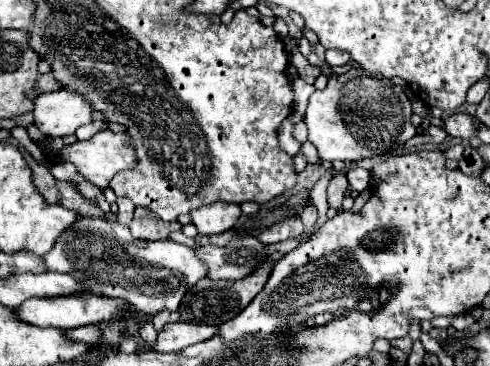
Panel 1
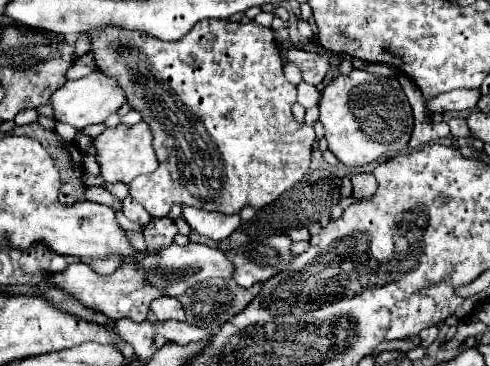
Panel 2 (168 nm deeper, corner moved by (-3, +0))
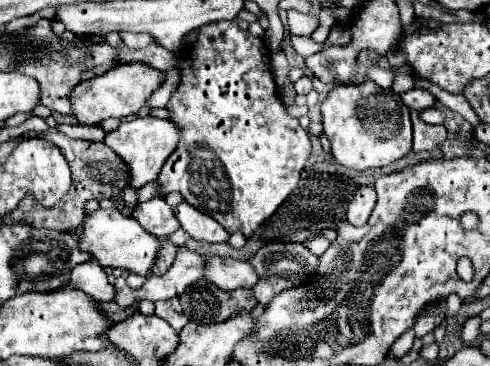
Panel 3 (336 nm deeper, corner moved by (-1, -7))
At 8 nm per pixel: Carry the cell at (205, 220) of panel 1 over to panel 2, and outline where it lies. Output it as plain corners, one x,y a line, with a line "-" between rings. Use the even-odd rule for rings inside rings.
183,206
183,218
187,220
187,224
211,238
211,240
225,240
229,238
237,226
239,226
239,216
225,216
225,214
217,214
217,212
207,212
207,210
201,210
201,208
193,208
193,206

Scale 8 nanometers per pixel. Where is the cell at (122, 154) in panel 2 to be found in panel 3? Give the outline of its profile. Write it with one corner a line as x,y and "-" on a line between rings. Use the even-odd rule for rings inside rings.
153,117
121,121
119,129
107,133
103,139
103,143
111,147
119,155
119,159
123,159
123,163
127,163
131,189
139,189
149,181
157,179
157,173
161,171
171,151
177,147
177,141
179,141
179,127
167,119
153,119

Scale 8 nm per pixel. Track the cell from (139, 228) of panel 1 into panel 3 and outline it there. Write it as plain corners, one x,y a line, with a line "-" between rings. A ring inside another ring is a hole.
161,239
161,245
159,245
159,255
155,259
155,267
151,269
153,275
163,275
175,261
175,251
177,247
169,241
169,239

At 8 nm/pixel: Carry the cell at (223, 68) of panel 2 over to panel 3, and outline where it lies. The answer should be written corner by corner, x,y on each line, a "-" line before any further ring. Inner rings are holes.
237,21
203,25
197,41
184,52
177,61
181,75
179,85
165,107
169,119
183,127
183,135
179,137
179,147
171,153
171,159
167,159
155,183
161,197
177,191
187,203
219,221
229,233
241,229
245,237
251,237
253,231
269,219
299,185
301,171
311,155
309,133
299,125
299,119
287,113
281,101
271,73
269,47
261,37
243,31

